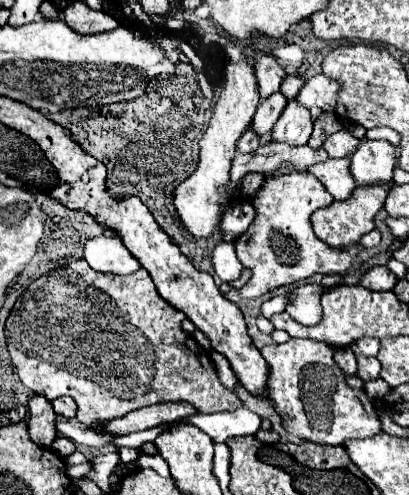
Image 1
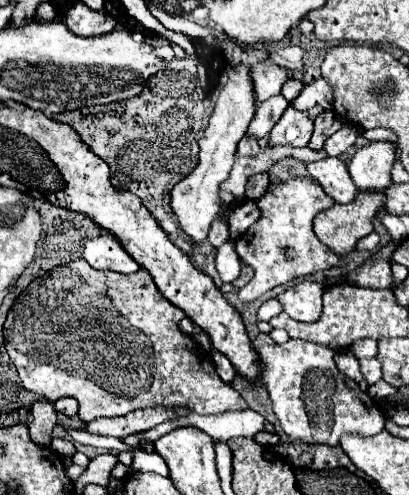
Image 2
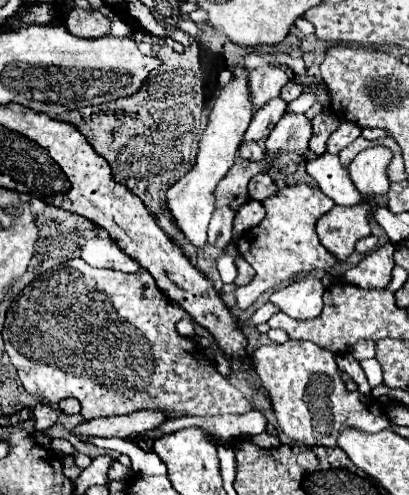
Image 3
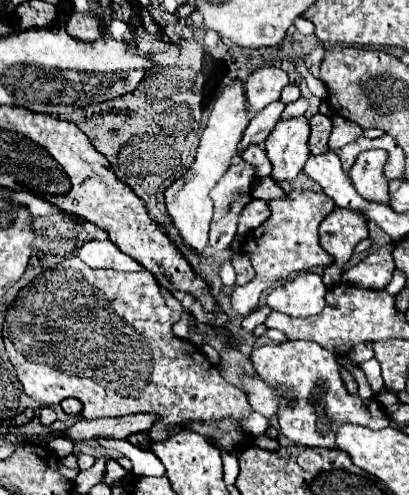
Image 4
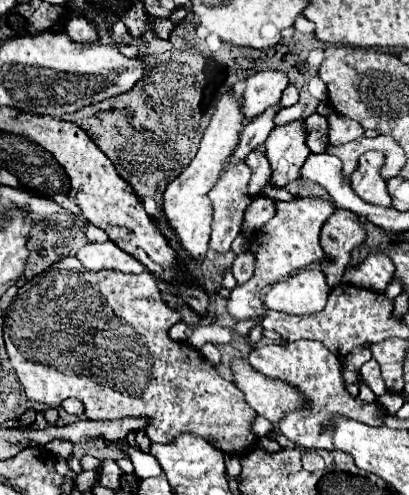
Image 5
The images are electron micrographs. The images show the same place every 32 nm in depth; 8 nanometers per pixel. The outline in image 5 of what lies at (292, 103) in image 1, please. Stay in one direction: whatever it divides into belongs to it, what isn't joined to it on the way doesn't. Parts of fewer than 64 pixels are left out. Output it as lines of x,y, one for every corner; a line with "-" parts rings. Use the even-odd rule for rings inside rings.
304,118
276,126
266,140
266,156
272,166
270,182
282,188
300,176
304,160
310,156
306,146

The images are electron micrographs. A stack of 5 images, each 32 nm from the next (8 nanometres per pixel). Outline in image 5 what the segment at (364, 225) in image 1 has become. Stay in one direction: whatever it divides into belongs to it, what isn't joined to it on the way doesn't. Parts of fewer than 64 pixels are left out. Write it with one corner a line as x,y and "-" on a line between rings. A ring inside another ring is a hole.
336,210
324,224
320,232
320,246
328,260
321,264
327,283
335,287
341,283
342,274
350,262
350,252
354,246
362,244
366,230
360,224
360,216
348,210

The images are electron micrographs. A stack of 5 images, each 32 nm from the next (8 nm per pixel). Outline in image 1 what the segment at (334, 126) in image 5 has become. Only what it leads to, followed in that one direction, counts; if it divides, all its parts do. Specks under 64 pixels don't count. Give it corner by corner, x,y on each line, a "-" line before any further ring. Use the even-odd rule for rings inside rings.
340,130
340,132
332,134
330,138
326,138
326,142
324,142
324,148
330,158
350,156
356,150
356,146
358,146
358,140
348,130

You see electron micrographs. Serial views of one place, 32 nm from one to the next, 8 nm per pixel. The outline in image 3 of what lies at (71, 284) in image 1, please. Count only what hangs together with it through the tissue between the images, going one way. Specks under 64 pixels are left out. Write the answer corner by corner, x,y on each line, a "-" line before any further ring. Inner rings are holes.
74,258
74,260
68,260
66,264
50,270
50,272
44,272
40,276
36,276
18,296
16,300
12,302
12,306
8,308
8,314
6,314
6,322
4,322
4,330
2,330
2,336
4,336
4,344
6,344
6,352
12,360
12,364
16,366
18,370
18,376
26,388
28,394
40,398
40,402
48,402
48,404
58,404
58,400
62,398
76,398
80,402
80,416
84,420
94,420
94,418
100,418
100,416
122,416
122,414
130,414
130,412
136,412
136,410
152,410
152,408
160,408
172,416
214,416
214,414
228,414
228,412
234,412
234,414
244,414
248,410
252,410
252,406
248,404
248,400
244,398
244,394
240,390
236,390
232,384
228,384
216,370
214,362
202,354
204,350
198,350
202,348
194,338
186,338
186,336
180,336
176,332
176,322
182,320
184,316
184,310
180,306
174,306
156,286
156,282
152,280
152,276
146,272
146,270
140,270
136,274
124,274
124,272
112,272
112,270
98,270
98,268
92,268
88,266
82,258

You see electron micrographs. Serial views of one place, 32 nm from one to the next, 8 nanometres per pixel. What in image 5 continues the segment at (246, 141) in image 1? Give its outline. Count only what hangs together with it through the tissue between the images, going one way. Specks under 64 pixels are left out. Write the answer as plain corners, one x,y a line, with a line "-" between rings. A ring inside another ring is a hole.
252,150
244,162
252,168
252,180
248,186
248,194
250,194
250,198
256,198
256,194
264,190
264,184
268,182
270,174
272,174
270,162
268,162
266,154
260,150

